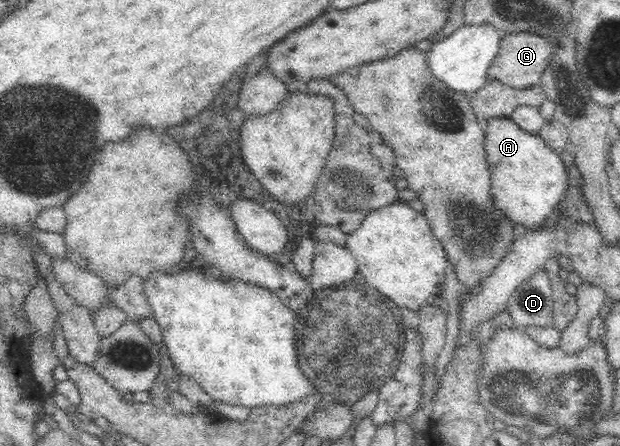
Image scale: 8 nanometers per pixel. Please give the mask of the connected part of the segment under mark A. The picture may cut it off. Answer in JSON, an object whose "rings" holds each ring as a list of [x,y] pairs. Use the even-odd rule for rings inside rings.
{"rings":[[[491,116],[483,120],[485,163],[489,171],[489,200],[521,230],[540,228],[564,196],[567,181],[561,158],[535,134],[521,130],[510,117]]]}

